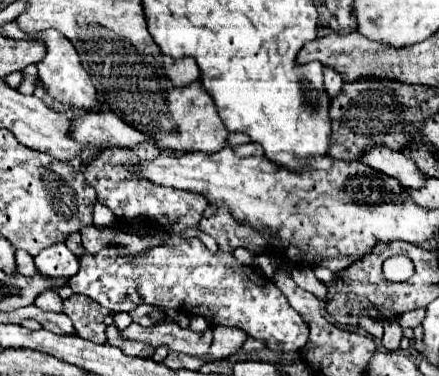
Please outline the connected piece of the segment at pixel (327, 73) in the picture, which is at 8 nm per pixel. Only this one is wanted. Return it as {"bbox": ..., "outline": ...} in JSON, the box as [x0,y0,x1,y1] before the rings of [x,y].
{"bbox":[324,68,342,98],"outline":[[[326,68],[324,70],[324,86],[326,86],[326,92],[330,94],[330,98],[334,98],[340,92],[340,88],[342,88],[340,72],[334,70],[334,68]]]}

